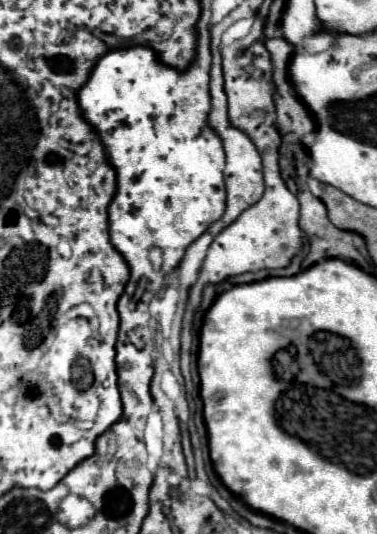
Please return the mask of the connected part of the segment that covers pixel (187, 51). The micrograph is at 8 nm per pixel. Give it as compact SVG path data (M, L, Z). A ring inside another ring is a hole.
M174 27L172 35L164 41L148 43L166 65L176 69L186 69L194 59L194 45L196 45L196 31L188 31L188 27Z

